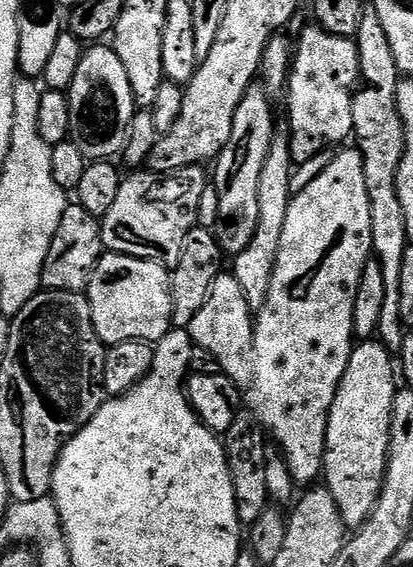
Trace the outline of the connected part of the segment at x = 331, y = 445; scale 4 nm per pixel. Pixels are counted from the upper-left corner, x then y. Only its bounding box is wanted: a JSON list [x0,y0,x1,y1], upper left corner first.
[323,338,397,530]

